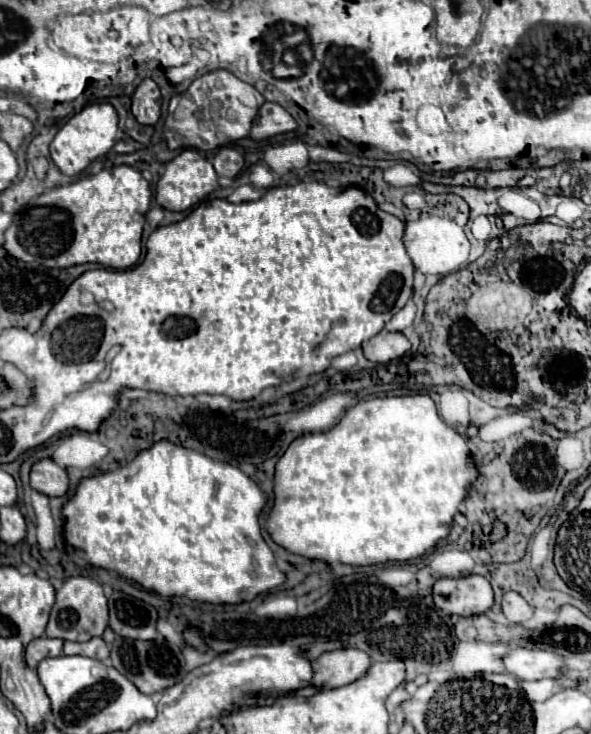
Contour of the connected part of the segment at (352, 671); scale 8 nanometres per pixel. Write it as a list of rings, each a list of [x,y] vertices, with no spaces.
[[[336,649],[336,651],[326,651],[320,657],[312,661],[312,687],[318,689],[332,689],[332,687],[342,687],[348,685],[350,681],[356,681],[366,673],[370,667],[370,657],[362,653],[360,649]]]

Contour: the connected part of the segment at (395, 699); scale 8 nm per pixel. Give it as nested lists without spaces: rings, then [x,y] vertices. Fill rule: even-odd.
[[[402,683],[390,697],[388,697],[388,711],[392,711],[394,707],[398,707],[404,699],[408,699],[410,697],[410,693],[406,691],[406,683]]]

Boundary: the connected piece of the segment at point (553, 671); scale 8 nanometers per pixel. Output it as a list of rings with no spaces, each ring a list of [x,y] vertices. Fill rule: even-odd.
[[[528,649],[508,651],[502,657],[502,663],[506,667],[506,673],[516,675],[518,679],[524,681],[556,677],[562,667],[562,659],[558,655],[546,651],[528,651]]]

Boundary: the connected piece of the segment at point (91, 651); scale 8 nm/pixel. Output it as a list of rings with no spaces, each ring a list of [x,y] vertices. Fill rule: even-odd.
[[[92,637],[90,641],[84,643],[64,641],[64,655],[86,655],[98,661],[106,661],[110,657],[110,649],[102,637]]]

